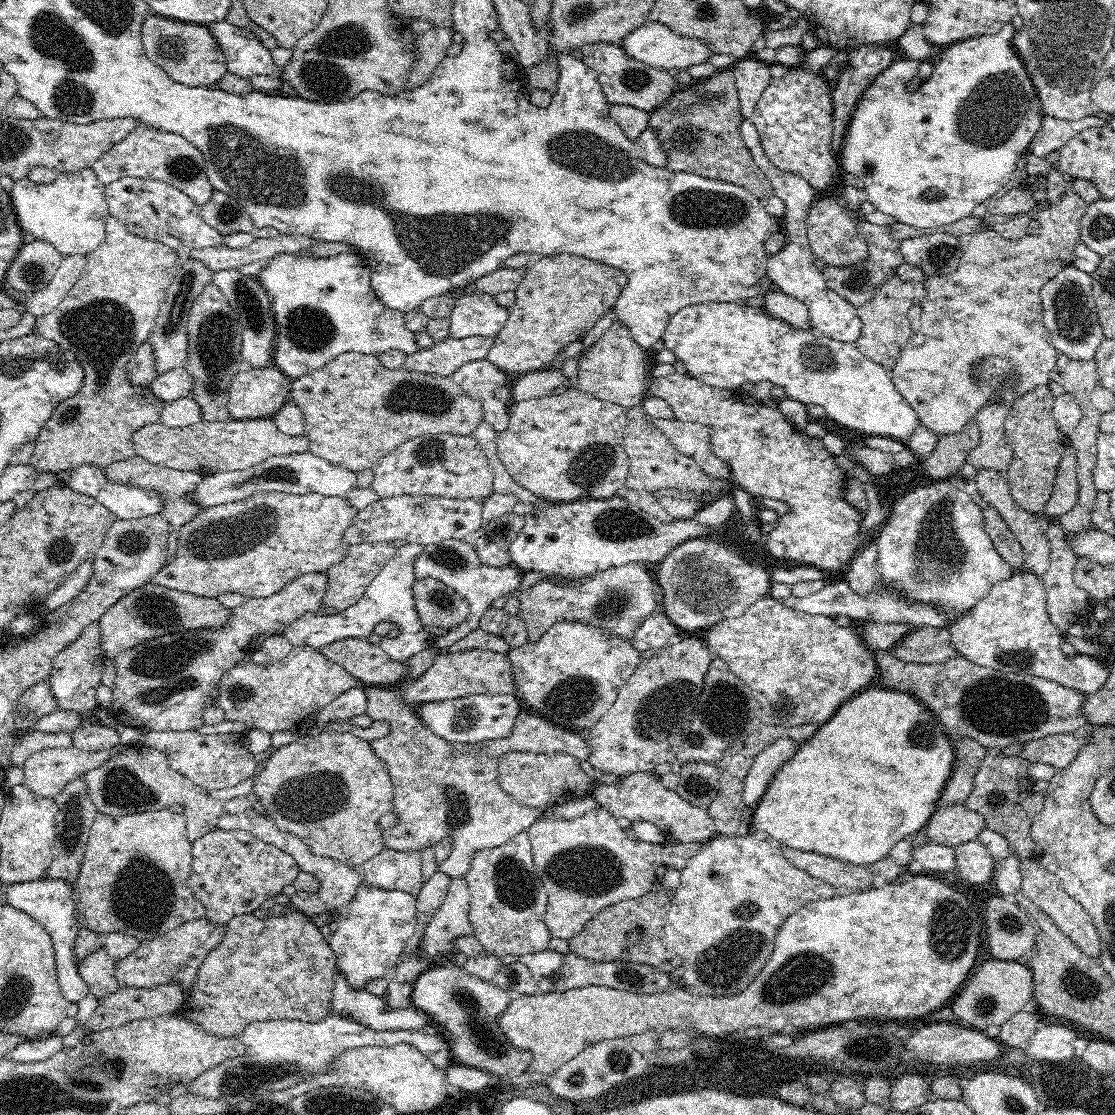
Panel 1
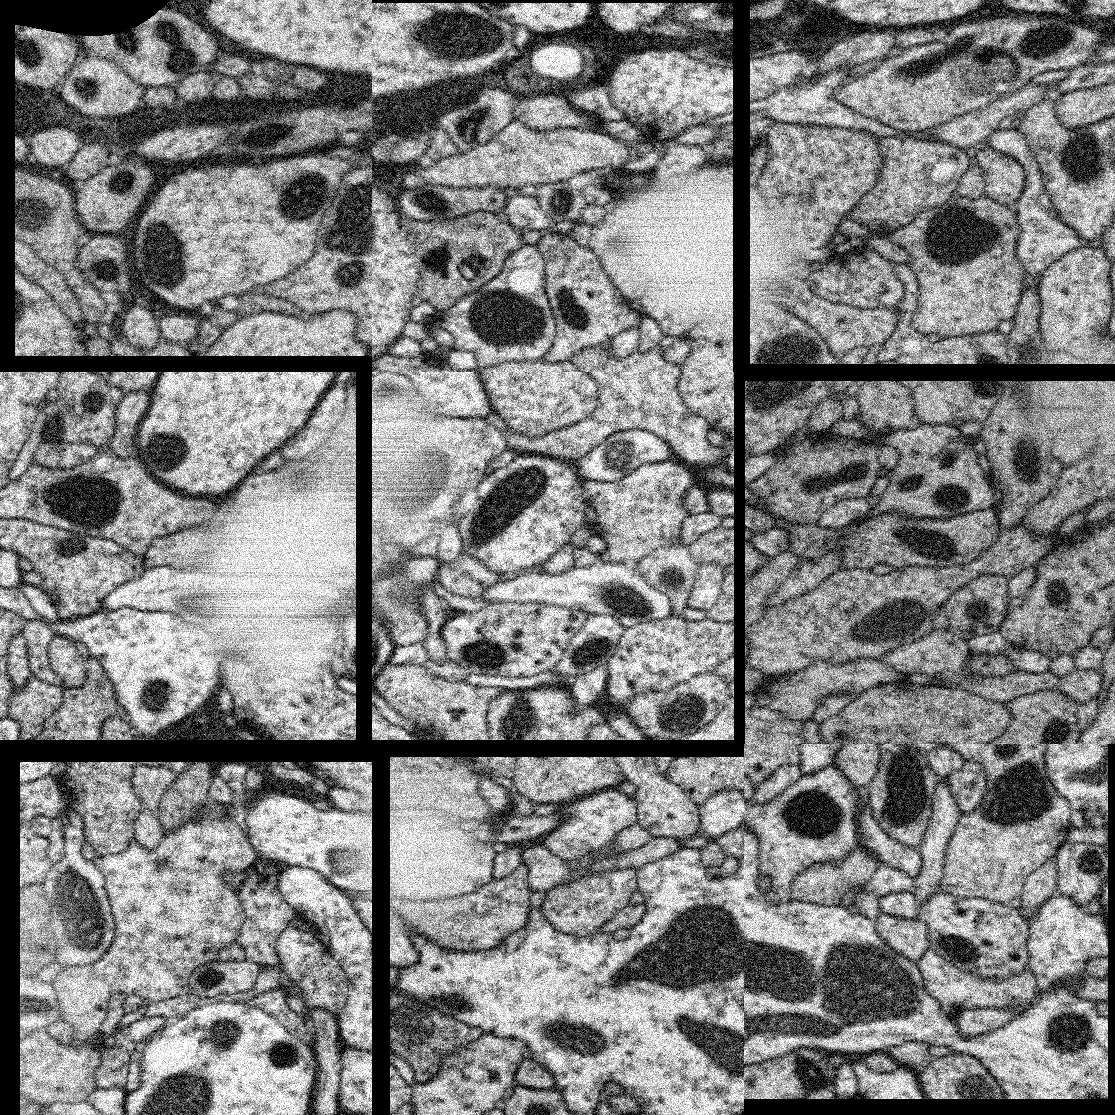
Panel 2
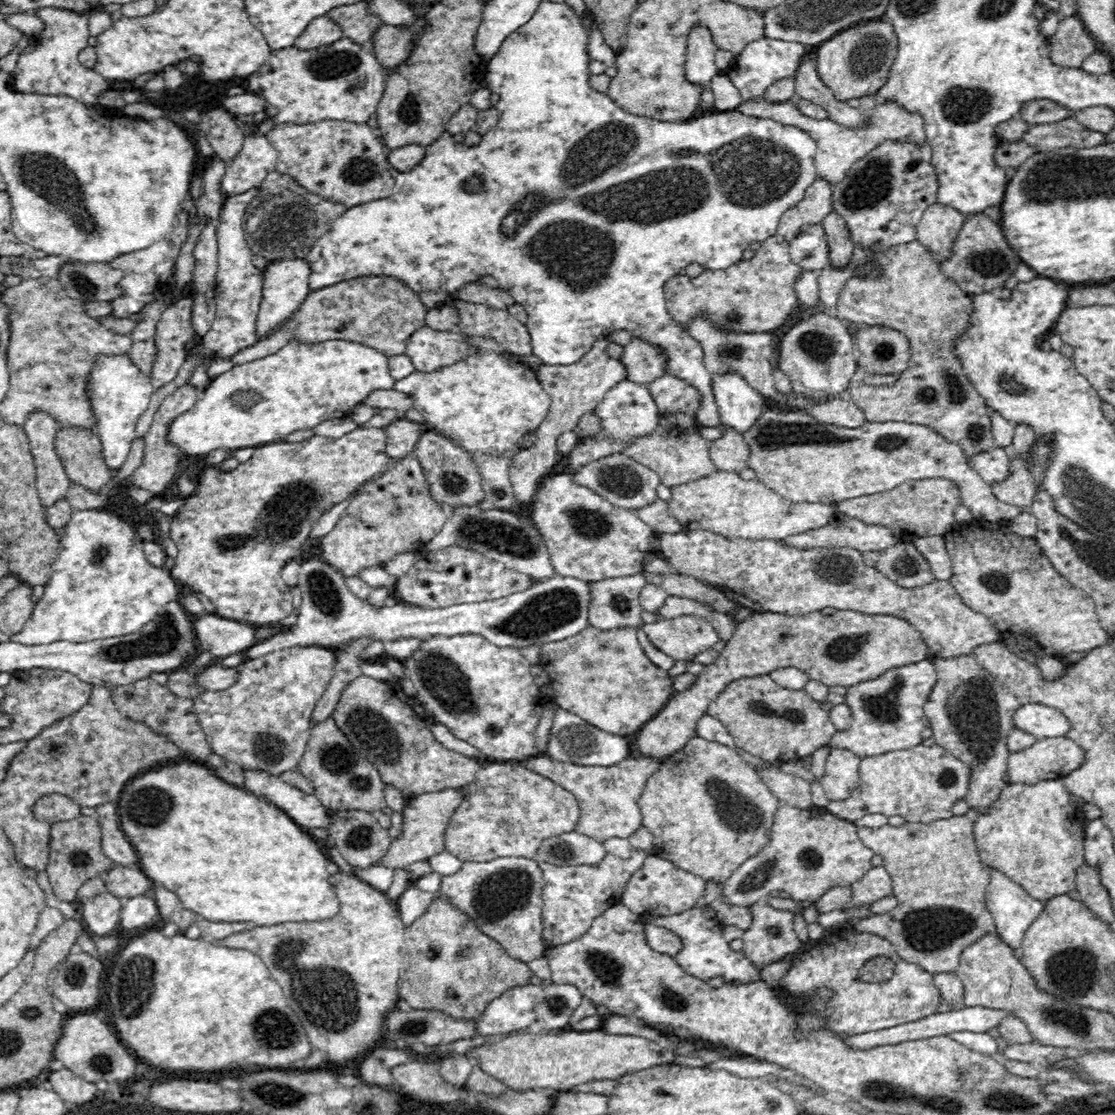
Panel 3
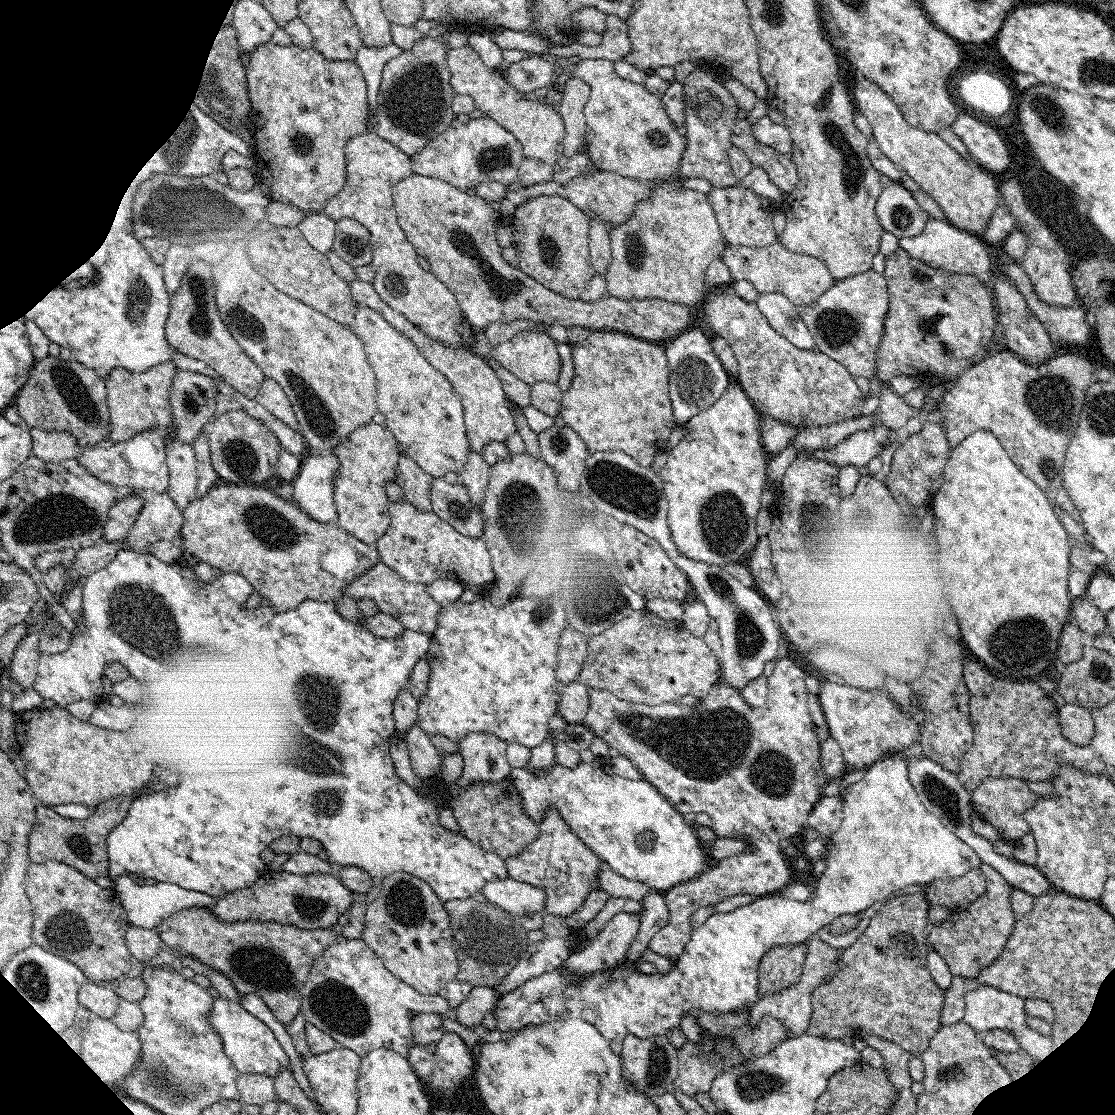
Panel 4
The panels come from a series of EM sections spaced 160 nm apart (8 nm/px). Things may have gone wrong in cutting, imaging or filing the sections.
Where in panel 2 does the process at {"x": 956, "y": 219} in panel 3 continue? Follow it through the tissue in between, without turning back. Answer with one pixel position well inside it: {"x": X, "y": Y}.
{"x": 1044, "y": 881}

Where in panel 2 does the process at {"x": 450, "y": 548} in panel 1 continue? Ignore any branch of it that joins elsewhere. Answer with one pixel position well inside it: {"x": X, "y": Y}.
{"x": 613, "y": 589}

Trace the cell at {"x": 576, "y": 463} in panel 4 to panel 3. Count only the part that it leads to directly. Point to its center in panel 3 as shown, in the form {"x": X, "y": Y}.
{"x": 615, "y": 604}

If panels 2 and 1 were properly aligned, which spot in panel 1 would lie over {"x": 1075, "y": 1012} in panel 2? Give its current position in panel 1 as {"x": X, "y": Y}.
{"x": 63, "y": 118}

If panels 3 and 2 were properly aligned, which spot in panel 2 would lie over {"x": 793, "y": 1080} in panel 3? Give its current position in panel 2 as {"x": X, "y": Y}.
{"x": 801, "y": 93}

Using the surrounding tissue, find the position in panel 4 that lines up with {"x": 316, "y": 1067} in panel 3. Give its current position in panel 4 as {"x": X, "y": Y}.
{"x": 1105, "y": 360}

